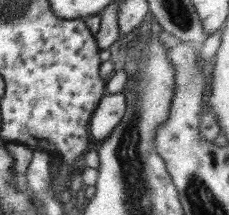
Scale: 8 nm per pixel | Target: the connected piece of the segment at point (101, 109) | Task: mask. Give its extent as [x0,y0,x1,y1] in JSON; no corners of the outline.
[88,93,124,141]

